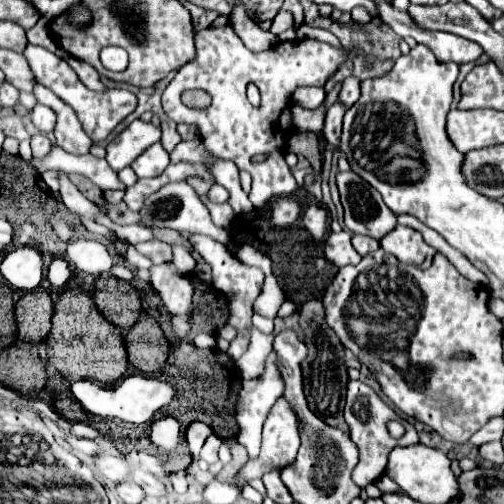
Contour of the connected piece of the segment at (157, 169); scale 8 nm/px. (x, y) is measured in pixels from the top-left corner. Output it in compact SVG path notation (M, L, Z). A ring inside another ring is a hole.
M155 143L147 147L131 167L137 173L137 177L145 179L145 177L161 175L167 165L169 165L169 153L163 149L161 143Z

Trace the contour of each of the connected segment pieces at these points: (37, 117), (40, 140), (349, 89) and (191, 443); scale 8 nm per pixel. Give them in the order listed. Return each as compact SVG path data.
M35 105L33 111L31 111L31 119L33 119L33 125L41 131L41 133L51 133L55 131L55 113L45 107L45 105Z
M35 135L35 137L31 137L31 149L33 149L33 157L35 159L43 159L43 157L47 157L49 155L49 151L51 151L51 141L49 141L49 137L45 137L45 135Z
M355 75L347 77L341 85L341 93L339 93L339 99L343 101L345 107L351 107L351 103L355 103L359 99L359 79Z
M201 421L193 422L192 426L190 425L186 430L185 438L193 458L198 457L201 446L203 446L211 433L212 428Z

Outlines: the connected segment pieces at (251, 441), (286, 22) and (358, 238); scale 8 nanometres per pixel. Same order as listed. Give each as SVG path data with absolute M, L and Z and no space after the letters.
M275 351L269 353L267 361L265 361L265 371L263 375L243 381L241 389L239 389L239 397L237 397L237 405L235 405L235 419L239 423L239 433L237 433L237 441L247 449L249 457L257 457L259 455L259 445L261 445L261 427L263 421L267 419L269 409L273 407L273 403L277 401L277 397L283 395L283 377L279 377L279 367L275 365Z
M281 8L281 11L277 13L277 17L273 19L273 25L271 25L271 31L273 31L275 35L281 35L283 31L287 31L287 29L289 29L289 27L291 27L293 24L294 20L293 17L291 17L291 13Z
M353 235L353 247L361 253L361 255L367 255L369 251L375 251L379 249L379 241L367 237L367 235Z

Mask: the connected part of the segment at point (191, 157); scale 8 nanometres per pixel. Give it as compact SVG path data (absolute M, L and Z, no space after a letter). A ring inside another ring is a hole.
M199 139L195 141L181 141L173 151L171 151L171 163L179 163L179 161L201 161L203 157L207 157L203 145Z

